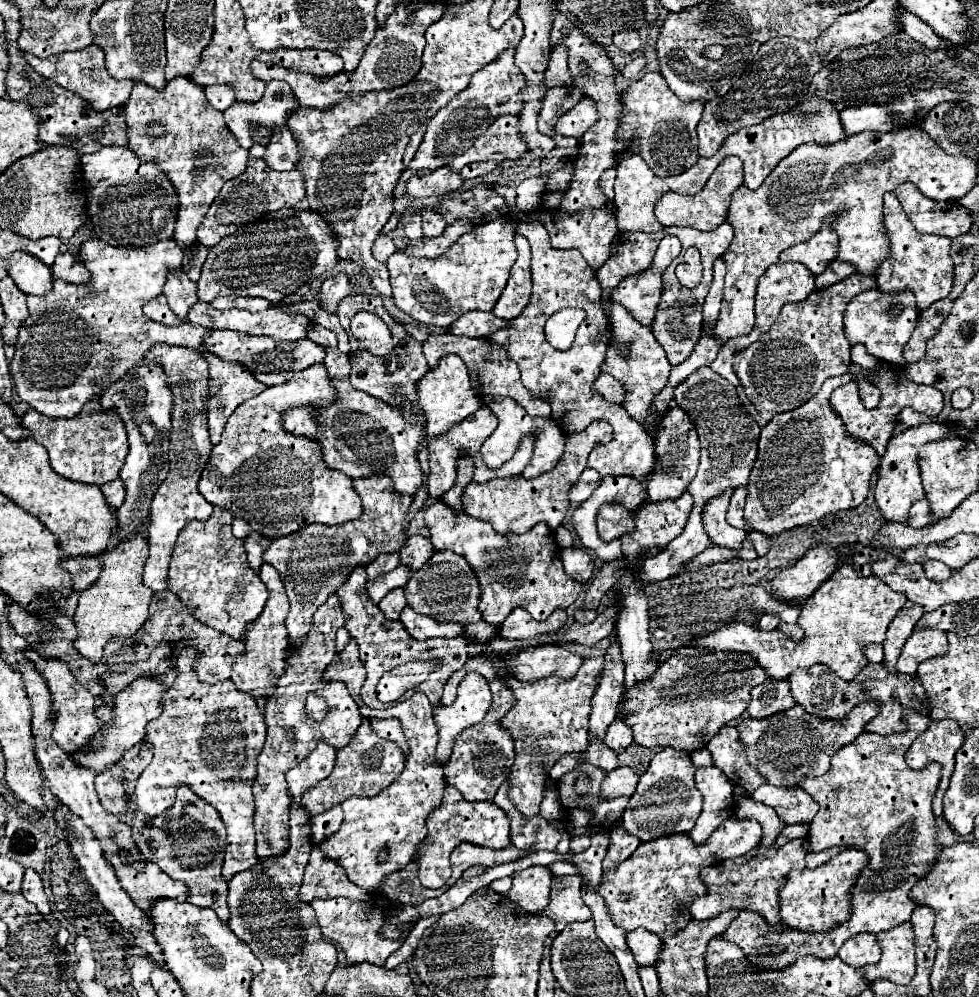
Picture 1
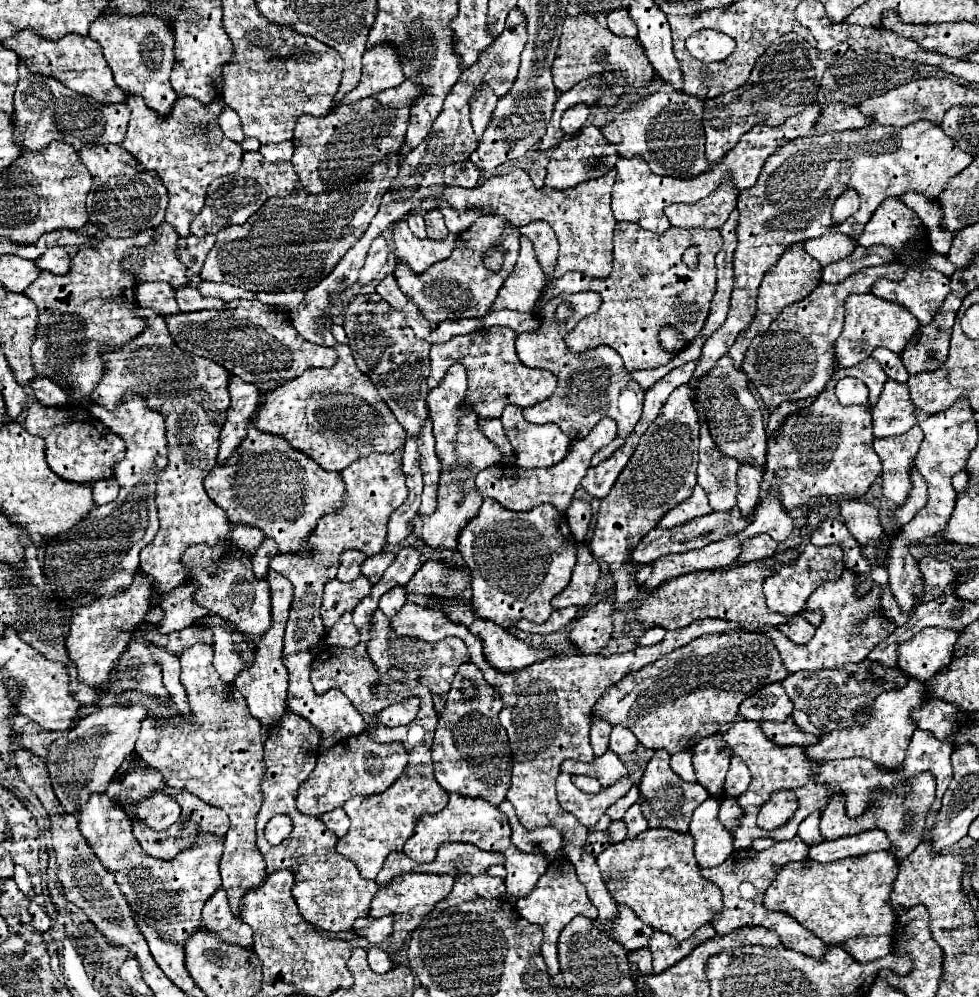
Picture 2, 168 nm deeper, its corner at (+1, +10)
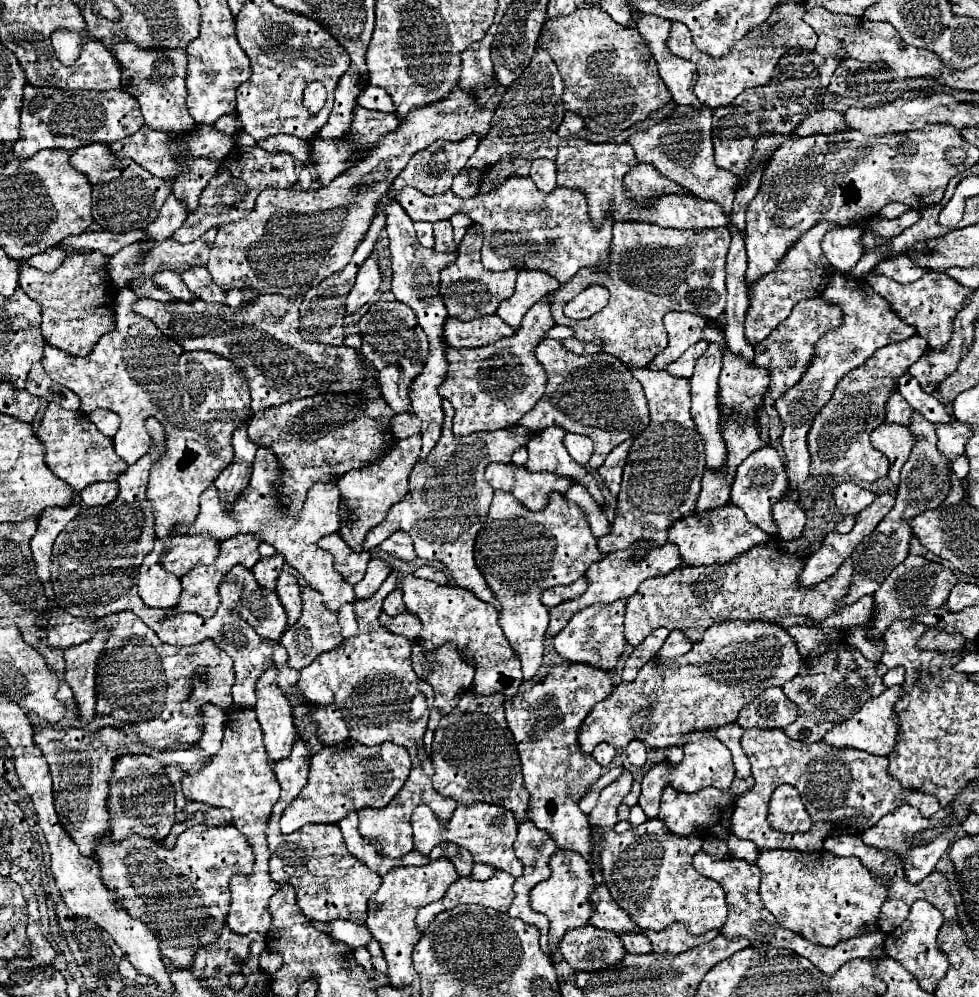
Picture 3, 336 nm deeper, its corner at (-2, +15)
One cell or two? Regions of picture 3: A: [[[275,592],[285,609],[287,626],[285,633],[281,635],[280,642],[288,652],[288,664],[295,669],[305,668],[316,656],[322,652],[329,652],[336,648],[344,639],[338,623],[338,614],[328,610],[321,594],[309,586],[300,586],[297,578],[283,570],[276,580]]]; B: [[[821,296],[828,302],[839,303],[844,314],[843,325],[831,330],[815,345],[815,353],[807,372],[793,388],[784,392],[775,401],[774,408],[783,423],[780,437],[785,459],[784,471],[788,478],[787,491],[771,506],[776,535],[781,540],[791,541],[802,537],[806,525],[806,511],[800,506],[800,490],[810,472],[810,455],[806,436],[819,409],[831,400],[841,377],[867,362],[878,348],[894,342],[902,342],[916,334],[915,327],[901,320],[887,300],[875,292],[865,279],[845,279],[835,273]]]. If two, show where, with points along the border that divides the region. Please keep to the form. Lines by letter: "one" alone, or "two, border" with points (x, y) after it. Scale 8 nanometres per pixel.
A: two, border (300, 586), (301, 611), (298, 618), (288, 627)
B: one

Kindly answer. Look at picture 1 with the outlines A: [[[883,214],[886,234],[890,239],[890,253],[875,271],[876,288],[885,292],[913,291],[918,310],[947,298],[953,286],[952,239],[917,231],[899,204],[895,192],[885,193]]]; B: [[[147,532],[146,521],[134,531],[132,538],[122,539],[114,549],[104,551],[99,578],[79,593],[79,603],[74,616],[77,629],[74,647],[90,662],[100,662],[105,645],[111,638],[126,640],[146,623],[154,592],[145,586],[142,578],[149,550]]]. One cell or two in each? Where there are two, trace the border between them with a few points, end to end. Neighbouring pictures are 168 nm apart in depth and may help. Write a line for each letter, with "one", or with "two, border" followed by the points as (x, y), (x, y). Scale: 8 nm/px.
A: one
B: one

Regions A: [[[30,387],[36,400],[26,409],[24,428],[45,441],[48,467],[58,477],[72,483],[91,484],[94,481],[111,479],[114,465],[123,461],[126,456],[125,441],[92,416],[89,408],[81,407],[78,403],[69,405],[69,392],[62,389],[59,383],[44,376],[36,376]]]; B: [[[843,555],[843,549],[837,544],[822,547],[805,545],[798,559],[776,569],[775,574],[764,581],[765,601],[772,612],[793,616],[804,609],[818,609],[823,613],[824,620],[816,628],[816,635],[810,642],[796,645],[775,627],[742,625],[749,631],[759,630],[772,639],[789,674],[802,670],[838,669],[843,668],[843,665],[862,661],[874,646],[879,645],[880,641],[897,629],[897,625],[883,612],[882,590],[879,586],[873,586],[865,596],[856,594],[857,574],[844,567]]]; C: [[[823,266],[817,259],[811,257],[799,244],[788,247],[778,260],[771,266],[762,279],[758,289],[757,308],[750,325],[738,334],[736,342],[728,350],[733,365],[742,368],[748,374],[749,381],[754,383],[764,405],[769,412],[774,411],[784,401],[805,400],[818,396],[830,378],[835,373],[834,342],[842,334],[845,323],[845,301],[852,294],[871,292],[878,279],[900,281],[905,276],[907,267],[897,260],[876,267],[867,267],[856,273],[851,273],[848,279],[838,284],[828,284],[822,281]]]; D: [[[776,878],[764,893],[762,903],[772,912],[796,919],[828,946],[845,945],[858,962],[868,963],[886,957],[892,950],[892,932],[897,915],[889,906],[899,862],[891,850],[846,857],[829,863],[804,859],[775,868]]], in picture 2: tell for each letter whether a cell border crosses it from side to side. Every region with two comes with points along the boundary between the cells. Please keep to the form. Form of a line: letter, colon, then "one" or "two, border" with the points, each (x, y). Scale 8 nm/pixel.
A: two, border (35, 401), (45, 406), (61, 407), (69, 405)
B: two, border (844, 567), (837, 578), (820, 584), (809, 595), (805, 604), (806, 608)
C: two, border (822, 282), (804, 298), (785, 307), (768, 328), (761, 332), (747, 346), (740, 367)
D: two, border (890, 936), (854, 936), (848, 938), (843, 943)

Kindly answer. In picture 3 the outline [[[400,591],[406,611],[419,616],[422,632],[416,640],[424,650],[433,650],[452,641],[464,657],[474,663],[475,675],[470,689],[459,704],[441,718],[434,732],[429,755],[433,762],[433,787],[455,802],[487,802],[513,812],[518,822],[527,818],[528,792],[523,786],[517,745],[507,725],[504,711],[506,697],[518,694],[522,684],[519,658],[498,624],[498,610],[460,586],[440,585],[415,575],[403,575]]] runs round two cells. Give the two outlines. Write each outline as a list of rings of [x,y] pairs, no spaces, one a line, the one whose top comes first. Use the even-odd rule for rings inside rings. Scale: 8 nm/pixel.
[[[412,574],[401,576],[399,587],[406,611],[421,619],[422,632],[416,642],[424,650],[433,650],[452,641],[463,651],[464,657],[474,663],[475,675],[470,687],[474,693],[491,695],[500,692],[505,697],[518,694],[522,684],[520,660],[499,627],[498,610],[492,604],[477,598],[472,590],[436,584]]]
[[[468,689],[459,700],[459,704],[446,716],[441,718],[434,732],[435,738],[429,755],[433,762],[433,787],[442,796],[449,796],[455,802],[472,804],[472,802],[487,802],[503,806],[513,812],[518,822],[527,818],[528,792],[523,786],[520,759],[517,745],[510,728],[507,725],[504,711],[505,695],[500,692],[491,695],[479,695]]]

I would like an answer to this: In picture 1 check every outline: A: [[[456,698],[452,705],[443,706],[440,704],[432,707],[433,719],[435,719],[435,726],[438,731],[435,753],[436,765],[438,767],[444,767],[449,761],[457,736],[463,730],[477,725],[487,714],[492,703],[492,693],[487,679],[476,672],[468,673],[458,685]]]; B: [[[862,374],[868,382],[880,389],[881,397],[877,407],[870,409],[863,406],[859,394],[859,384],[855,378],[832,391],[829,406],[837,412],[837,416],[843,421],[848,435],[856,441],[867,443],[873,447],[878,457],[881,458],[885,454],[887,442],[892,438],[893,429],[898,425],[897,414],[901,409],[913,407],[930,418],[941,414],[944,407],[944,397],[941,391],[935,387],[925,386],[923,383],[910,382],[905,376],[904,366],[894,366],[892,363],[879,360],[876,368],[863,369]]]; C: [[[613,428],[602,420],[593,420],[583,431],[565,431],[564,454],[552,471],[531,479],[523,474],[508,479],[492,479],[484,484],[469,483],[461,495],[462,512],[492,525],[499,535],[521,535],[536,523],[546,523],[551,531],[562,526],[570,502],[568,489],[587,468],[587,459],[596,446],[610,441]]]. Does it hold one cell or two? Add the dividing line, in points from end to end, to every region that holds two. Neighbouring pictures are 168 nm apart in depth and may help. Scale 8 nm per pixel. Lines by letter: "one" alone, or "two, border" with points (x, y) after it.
A: one
B: one
C: one

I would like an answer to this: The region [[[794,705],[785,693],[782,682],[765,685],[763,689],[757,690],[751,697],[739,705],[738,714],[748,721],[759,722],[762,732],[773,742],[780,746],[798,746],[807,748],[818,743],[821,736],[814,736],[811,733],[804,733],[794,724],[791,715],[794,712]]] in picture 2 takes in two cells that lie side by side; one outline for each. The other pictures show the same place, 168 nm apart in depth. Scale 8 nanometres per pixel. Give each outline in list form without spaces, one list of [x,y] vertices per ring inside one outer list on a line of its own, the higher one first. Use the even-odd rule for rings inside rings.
[[[782,682],[765,685],[739,705],[738,714],[748,721],[781,723],[792,715],[794,705],[785,693]]]
[[[789,716],[786,721],[777,723],[776,721],[759,722],[762,732],[773,742],[780,746],[798,746],[807,748],[818,743],[821,736],[814,736],[811,733],[804,733],[794,724],[794,720]]]

